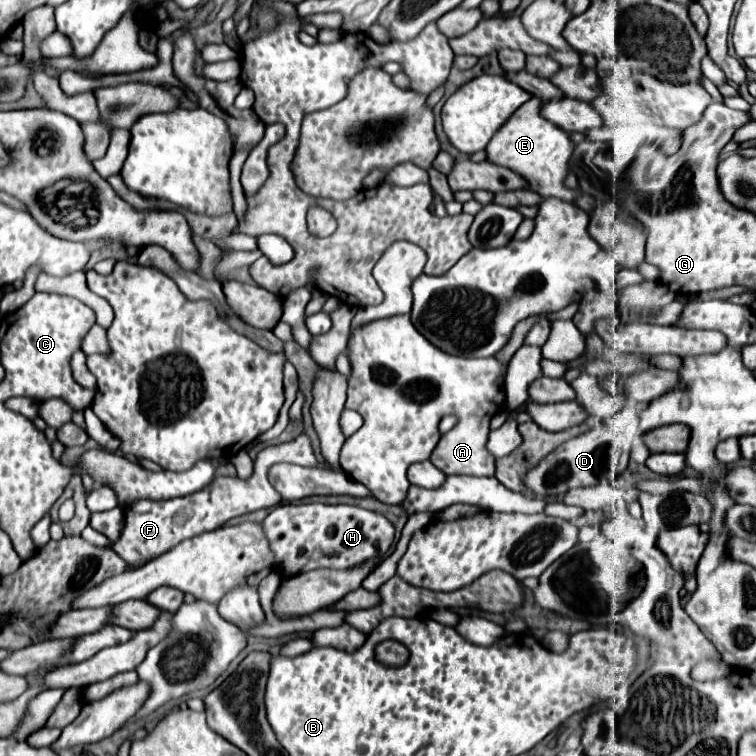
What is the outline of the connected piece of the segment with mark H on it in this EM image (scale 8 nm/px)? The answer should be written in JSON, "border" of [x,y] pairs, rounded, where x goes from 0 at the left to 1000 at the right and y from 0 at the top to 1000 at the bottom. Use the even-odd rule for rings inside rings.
{"border":[[[376,665],[357,676],[357,681],[347,689],[347,700],[349,700],[349,708],[362,731],[362,753],[370,758],[378,753],[378,763],[386,763],[386,761],[394,761],[402,755],[413,755],[413,753],[447,753],[447,755],[466,753],[484,742],[492,742],[497,737],[508,739],[513,734],[516,724],[521,721],[519,692],[497,676],[487,676],[487,673],[468,671],[468,668],[429,668],[429,665],[381,668],[381,665]]]}

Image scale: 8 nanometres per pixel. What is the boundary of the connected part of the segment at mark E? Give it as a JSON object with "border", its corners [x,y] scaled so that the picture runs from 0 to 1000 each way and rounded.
{"border":[[[704,128],[698,136],[693,136],[693,142],[688,142],[688,147],[683,147],[683,152],[677,152],[677,157],[672,157],[672,163],[661,171],[661,179],[656,179],[656,184],[651,184],[651,189],[643,194],[646,213],[677,221],[683,229],[693,231],[693,237],[704,242],[701,250],[712,253],[717,261],[738,261],[759,269],[767,255],[751,250],[746,237],[753,228],[751,214],[762,192],[754,187],[751,173],[717,155],[717,139],[717,131]]]}

